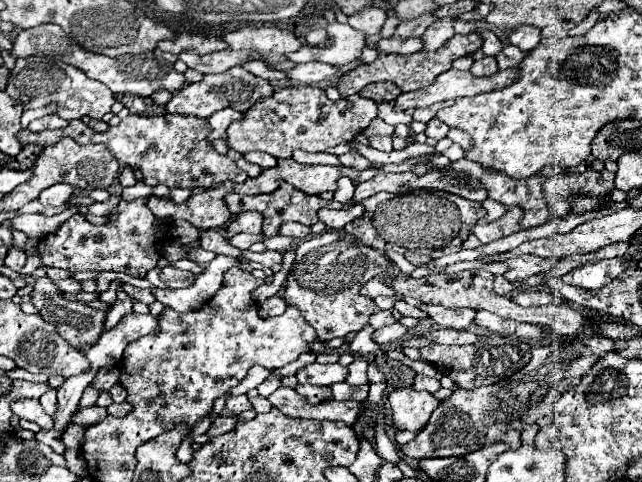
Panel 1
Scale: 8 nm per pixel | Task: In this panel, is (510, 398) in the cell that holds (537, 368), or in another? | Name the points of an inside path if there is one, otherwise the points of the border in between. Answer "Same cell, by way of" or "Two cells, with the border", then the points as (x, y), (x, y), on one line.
Same cell, by way of (521, 381)

